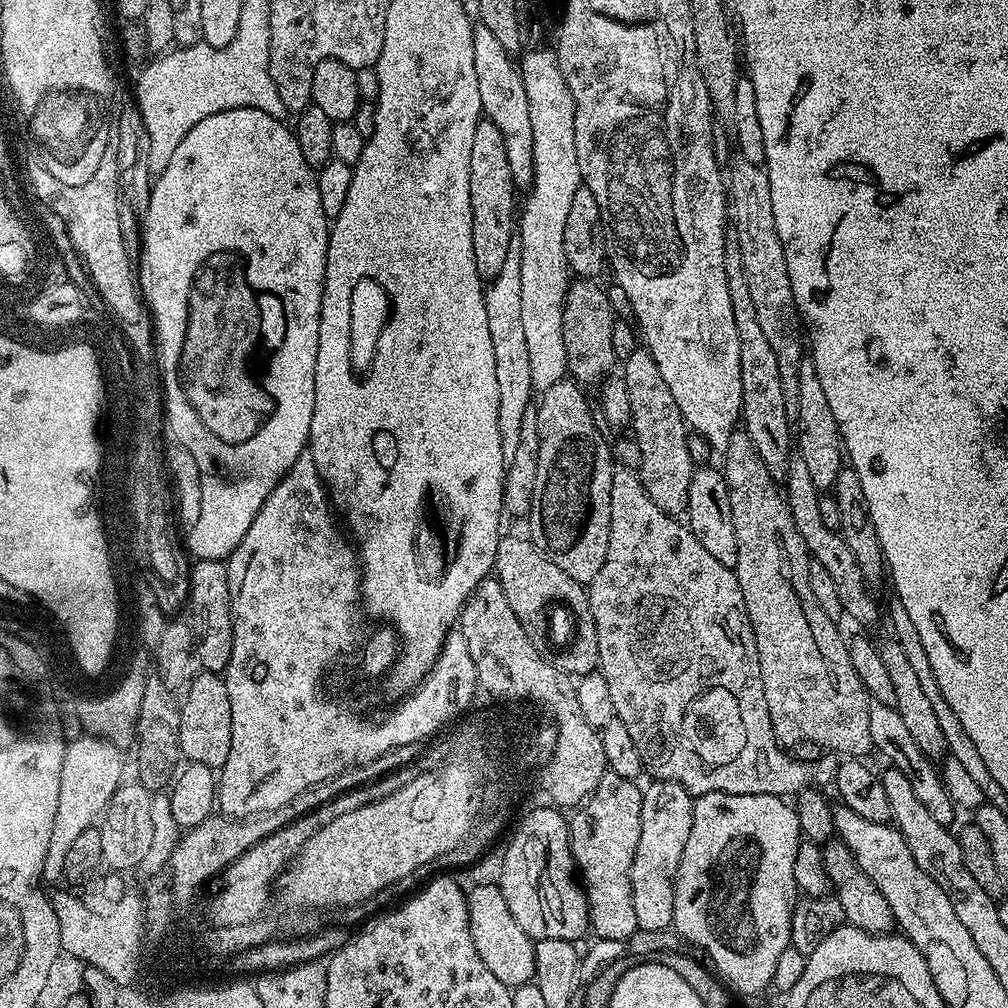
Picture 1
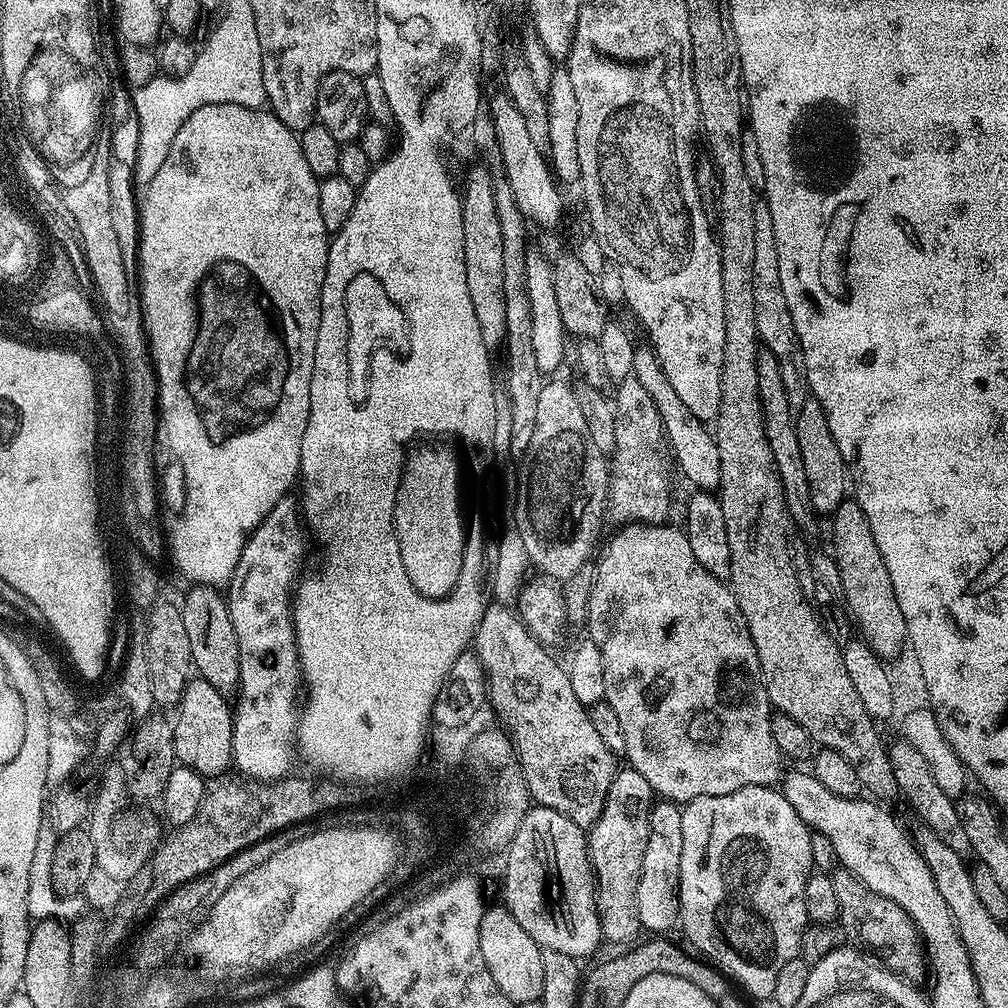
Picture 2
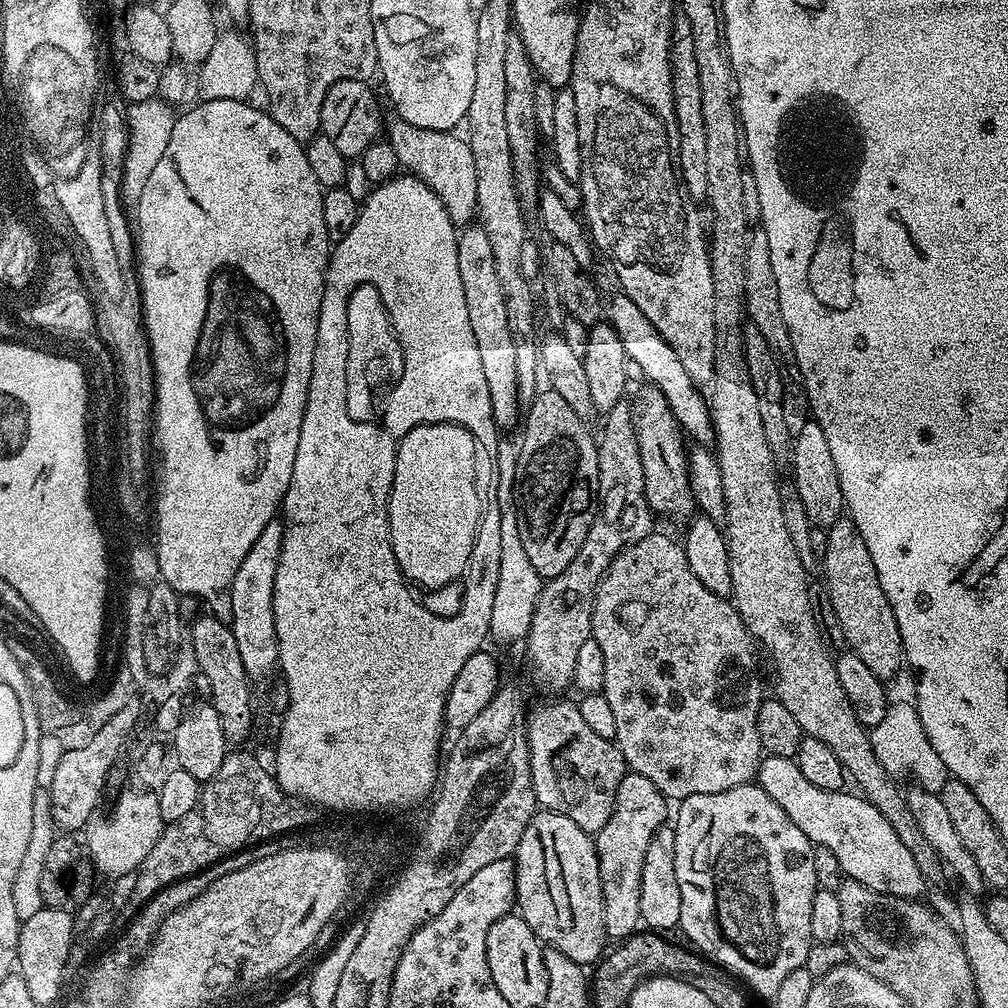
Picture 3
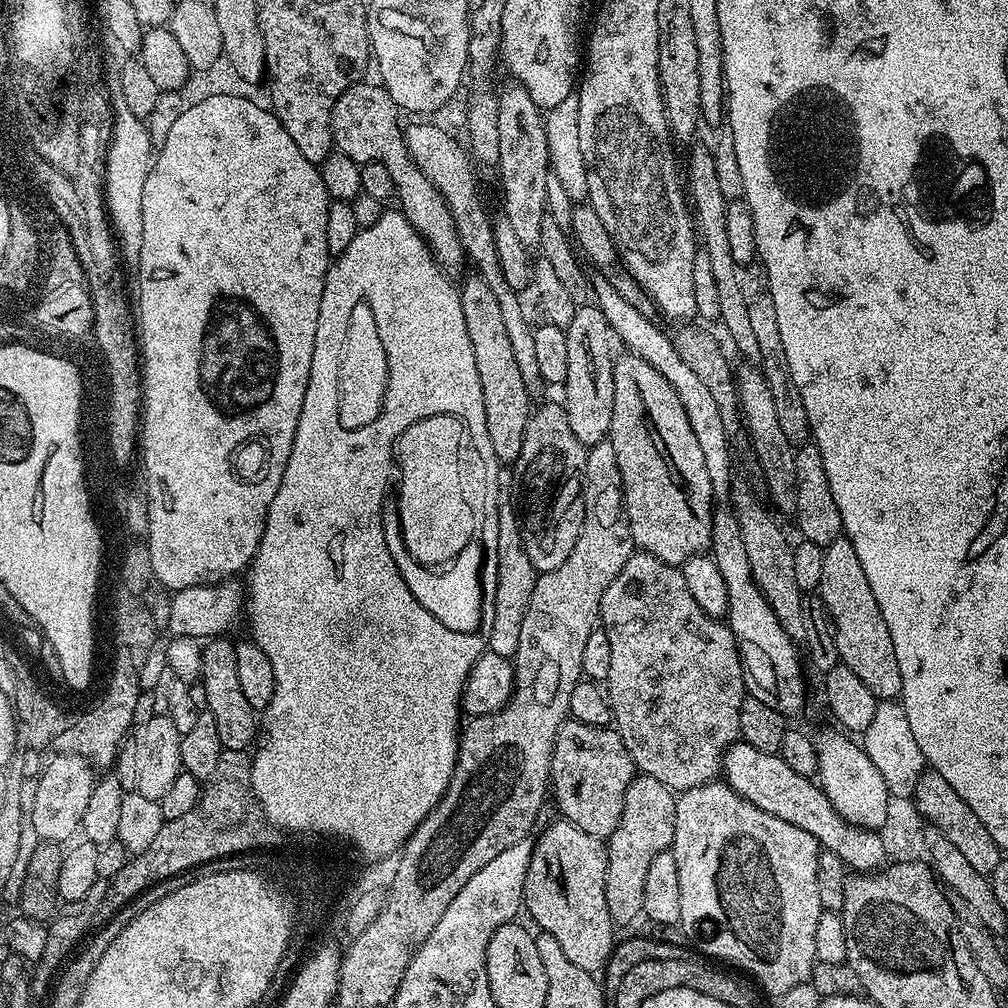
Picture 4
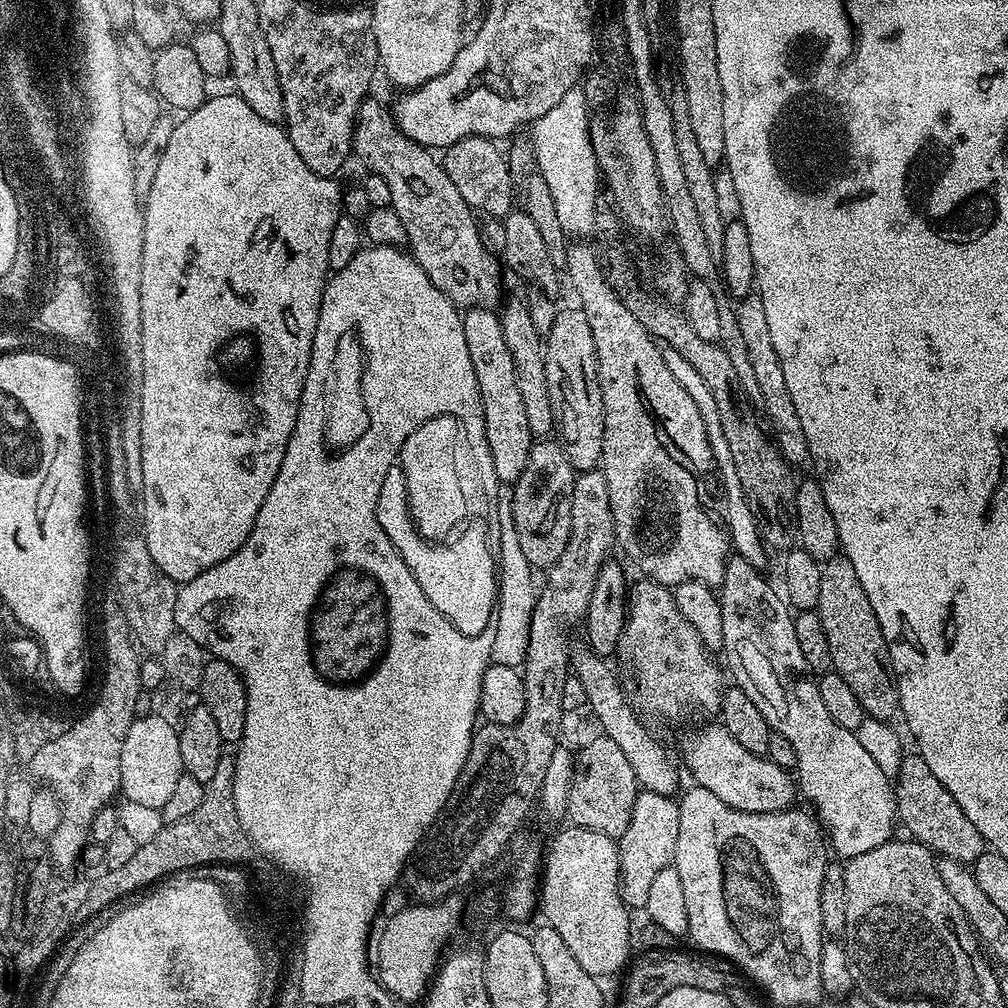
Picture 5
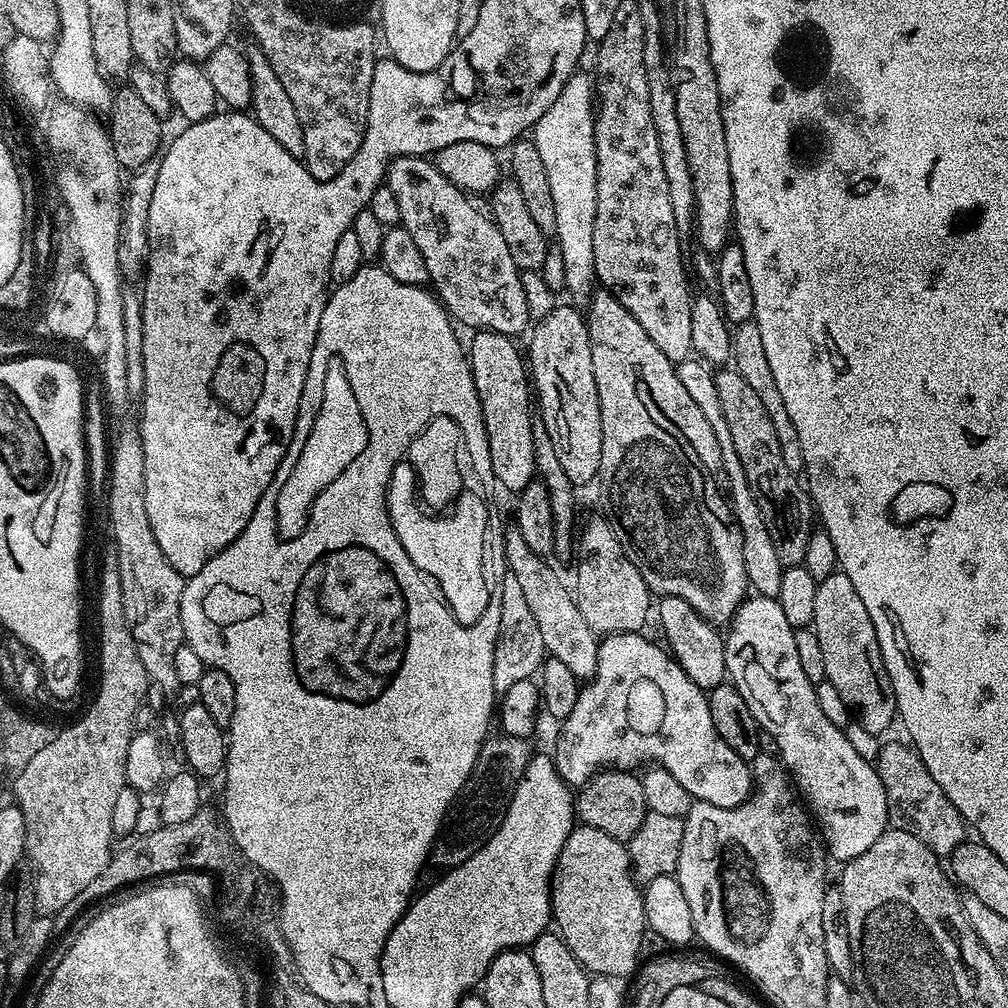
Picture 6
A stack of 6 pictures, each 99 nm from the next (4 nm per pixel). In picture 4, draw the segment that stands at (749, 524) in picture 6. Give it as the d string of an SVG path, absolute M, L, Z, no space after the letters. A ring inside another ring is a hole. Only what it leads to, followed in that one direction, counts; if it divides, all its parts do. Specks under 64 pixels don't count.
M593 275L590 280L590 292L594 297L596 307L602 310L606 318L611 335L619 343L621 340L628 347L625 349L631 355L641 356L654 370L662 374L662 378L666 378L666 382L670 382L670 386L674 386L678 394L678 402L682 402L682 410L686 410L686 418L690 418L690 430L694 430L694 436L698 438L698 446L702 446L706 474L710 474L712 479L712 495L717 501L727 501L734 487L732 452L728 449L730 433L722 426L722 414L718 414L718 406L714 403L710 390L694 375L694 370L690 370L690 366L682 362L682 354L678 354L673 337L669 333L667 336L654 321L645 315L645 311L630 306L630 302L626 302L626 298L618 294L607 275Z

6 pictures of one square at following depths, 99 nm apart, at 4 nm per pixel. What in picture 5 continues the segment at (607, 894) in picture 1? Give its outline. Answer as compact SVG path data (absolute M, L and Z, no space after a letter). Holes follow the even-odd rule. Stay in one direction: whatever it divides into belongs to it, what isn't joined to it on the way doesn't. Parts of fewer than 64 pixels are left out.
M639 792L634 798L634 810L626 825L626 834L618 841L620 867L620 897L629 910L643 910L650 885L662 870L673 867L678 850L679 803L673 797L653 792Z

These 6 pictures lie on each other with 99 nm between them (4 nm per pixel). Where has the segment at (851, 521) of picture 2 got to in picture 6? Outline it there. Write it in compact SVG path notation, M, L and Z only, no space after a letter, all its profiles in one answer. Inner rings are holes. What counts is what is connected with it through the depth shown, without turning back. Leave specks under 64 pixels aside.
M839 570L830 574L830 578L822 578L816 586L814 594L814 614L811 627L814 629L818 643L822 645L822 659L826 665L825 681L833 684L842 694L842 702L846 702L849 713L855 723L866 730L877 734L887 733L893 718L898 715L894 686L890 682L890 674L886 674L886 662L882 662L882 650L878 646L878 634L874 630L874 622L870 622L870 613L862 598L858 598L858 590L854 590L850 578Z

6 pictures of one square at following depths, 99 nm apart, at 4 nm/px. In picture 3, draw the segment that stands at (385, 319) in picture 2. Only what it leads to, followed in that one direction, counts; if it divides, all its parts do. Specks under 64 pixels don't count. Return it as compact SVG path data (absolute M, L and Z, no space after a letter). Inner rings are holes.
M363 284L352 291L347 306L342 310L342 320L346 325L346 336L348 332L342 404L351 420L359 420L362 416L360 411L370 407L376 396L376 367L387 358L388 347L396 344L396 333L392 330L382 294L378 294L373 284Z

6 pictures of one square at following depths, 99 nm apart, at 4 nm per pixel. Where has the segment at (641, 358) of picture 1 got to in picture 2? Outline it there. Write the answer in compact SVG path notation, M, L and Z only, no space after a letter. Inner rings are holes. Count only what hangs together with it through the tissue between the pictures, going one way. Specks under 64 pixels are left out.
M634 375L626 377L626 379L619 381L615 385L616 398L614 396L614 409L616 415L616 428L617 428L617 450L616 453L610 458L610 475L608 477L608 506L606 509L607 515L612 516L618 520L617 523L624 524L627 522L637 522L641 524L662 524L669 519L668 511L672 508L672 470L674 474L674 459L673 453L669 449L668 436L664 433L663 420L660 414L658 414L658 407L655 405L652 398L650 398L649 392L645 387L638 382L638 378Z

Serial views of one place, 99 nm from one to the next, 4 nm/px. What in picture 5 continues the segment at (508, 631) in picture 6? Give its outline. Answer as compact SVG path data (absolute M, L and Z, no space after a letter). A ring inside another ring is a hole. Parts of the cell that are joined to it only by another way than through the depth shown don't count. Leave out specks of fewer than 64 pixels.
M504 486L496 496L496 528L500 531L500 548L498 544L498 587L496 589L496 611L494 613L494 646L492 647L492 663L520 668L526 658L530 646L530 624L534 614L534 606L538 595L537 573L530 562L526 562L526 554L522 554L522 545L518 542L518 530L514 530L514 506L512 505L512 489Z

